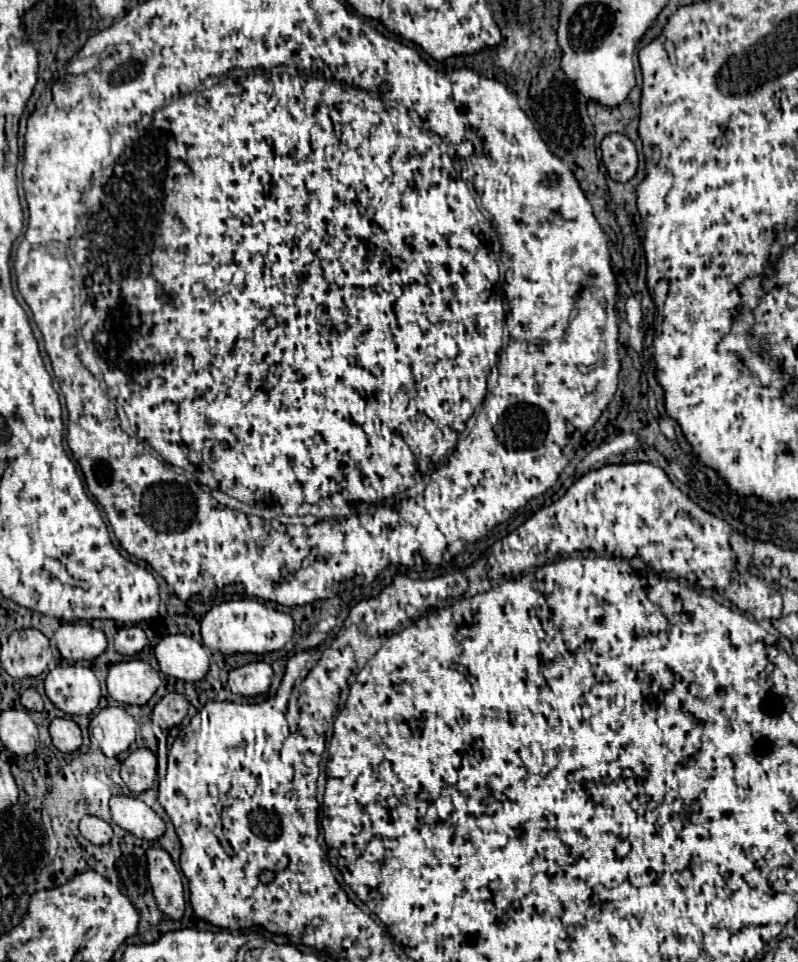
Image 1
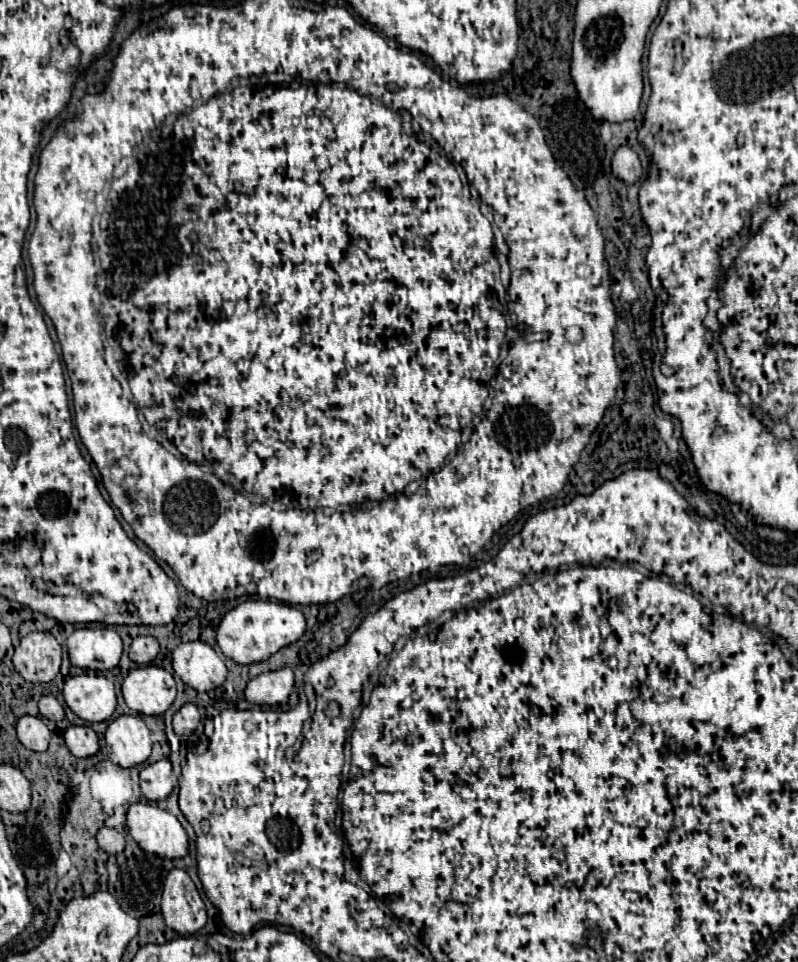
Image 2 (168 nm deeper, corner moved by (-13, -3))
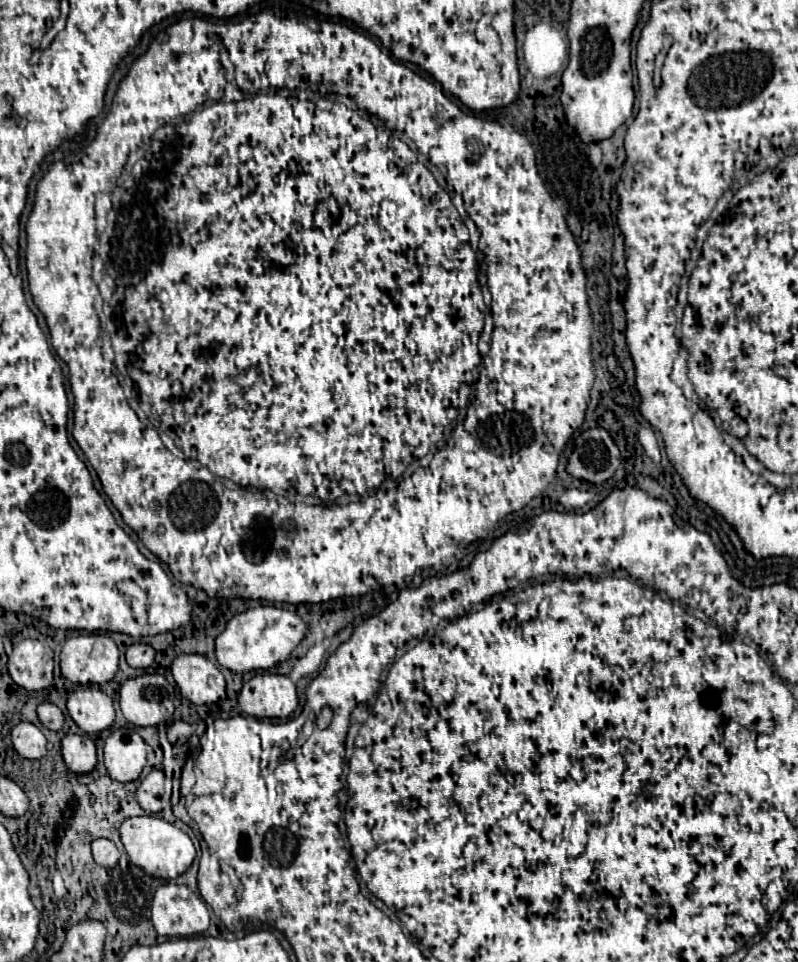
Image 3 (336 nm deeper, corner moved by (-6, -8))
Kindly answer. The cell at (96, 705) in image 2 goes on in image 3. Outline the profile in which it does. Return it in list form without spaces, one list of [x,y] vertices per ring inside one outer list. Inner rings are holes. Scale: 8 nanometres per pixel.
[[[79,688],[73,690],[67,698],[67,712],[75,724],[87,732],[97,734],[107,730],[115,720],[113,700],[99,688]]]

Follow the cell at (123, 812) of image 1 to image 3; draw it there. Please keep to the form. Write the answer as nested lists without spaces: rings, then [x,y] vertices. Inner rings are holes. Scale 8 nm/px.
[[[143,814],[143,816],[125,818],[119,828],[119,834],[121,834],[121,842],[123,842],[131,862],[137,864],[139,868],[143,868],[151,876],[177,878],[191,866],[191,862],[195,858],[195,846],[191,842],[191,838],[183,830],[179,830],[173,824],[169,824],[161,818],[155,818],[155,816]]]

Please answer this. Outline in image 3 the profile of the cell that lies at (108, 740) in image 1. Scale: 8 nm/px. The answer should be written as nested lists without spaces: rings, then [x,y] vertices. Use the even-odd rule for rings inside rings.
[[[117,728],[103,746],[105,768],[117,782],[137,780],[145,766],[145,742],[131,728]]]

